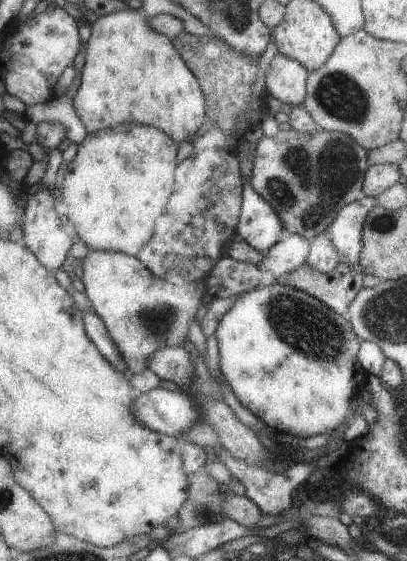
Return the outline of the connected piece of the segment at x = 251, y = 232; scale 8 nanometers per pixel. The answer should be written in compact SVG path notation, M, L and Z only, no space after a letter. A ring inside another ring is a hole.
M248 183L242 184L240 196L240 212L234 235L249 247L265 252L285 234L282 223L271 205L259 197Z

